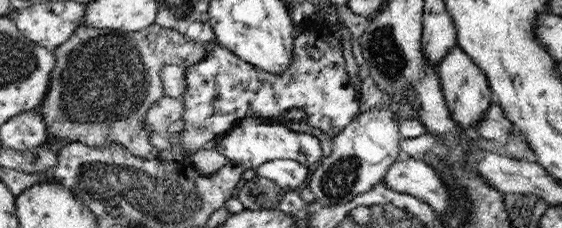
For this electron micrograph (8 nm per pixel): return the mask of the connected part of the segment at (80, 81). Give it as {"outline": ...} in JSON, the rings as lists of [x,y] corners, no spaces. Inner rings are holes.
{"outline":[[[157,23],[137,33],[127,30],[99,29],[81,26],[78,32],[66,44],[55,52],[58,55],[57,68],[54,70],[51,92],[41,108],[49,126],[52,145],[84,142],[95,148],[108,147],[111,143],[119,143],[129,149],[134,156],[145,159],[158,157],[157,148],[151,144],[155,132],[147,130],[146,116],[151,105],[165,96],[161,82],[161,69],[167,64],[188,66],[201,62],[210,54],[209,42],[191,42],[178,30],[169,30]]]}

